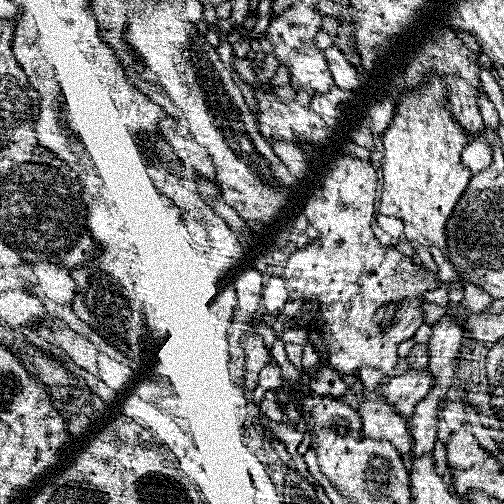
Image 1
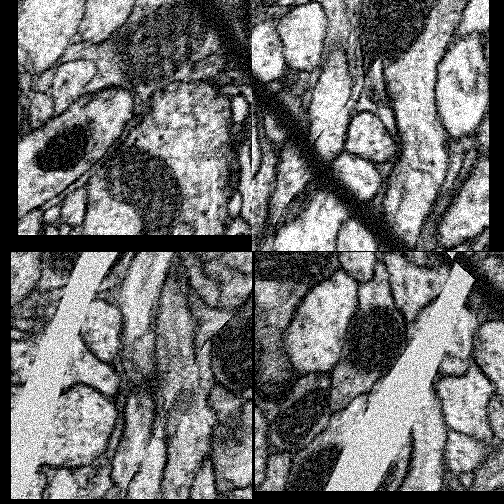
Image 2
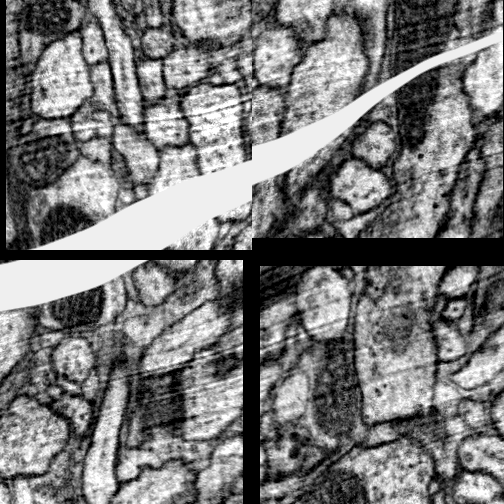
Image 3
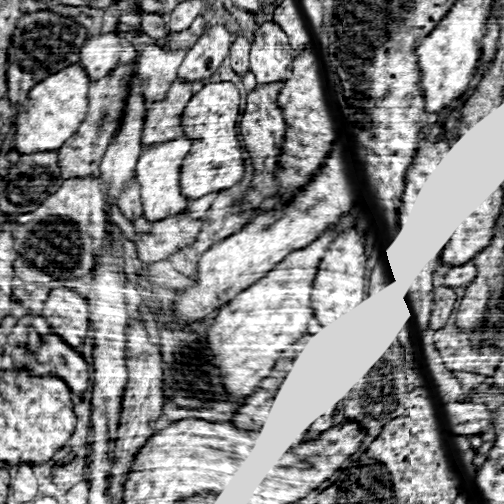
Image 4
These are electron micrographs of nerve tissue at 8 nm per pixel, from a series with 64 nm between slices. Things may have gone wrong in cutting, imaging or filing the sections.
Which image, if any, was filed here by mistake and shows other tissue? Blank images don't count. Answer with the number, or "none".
1

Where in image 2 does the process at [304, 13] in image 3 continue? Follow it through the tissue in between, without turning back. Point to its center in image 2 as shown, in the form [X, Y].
[303, 31]

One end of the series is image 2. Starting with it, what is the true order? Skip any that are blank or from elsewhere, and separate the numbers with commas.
2, 4, 3

